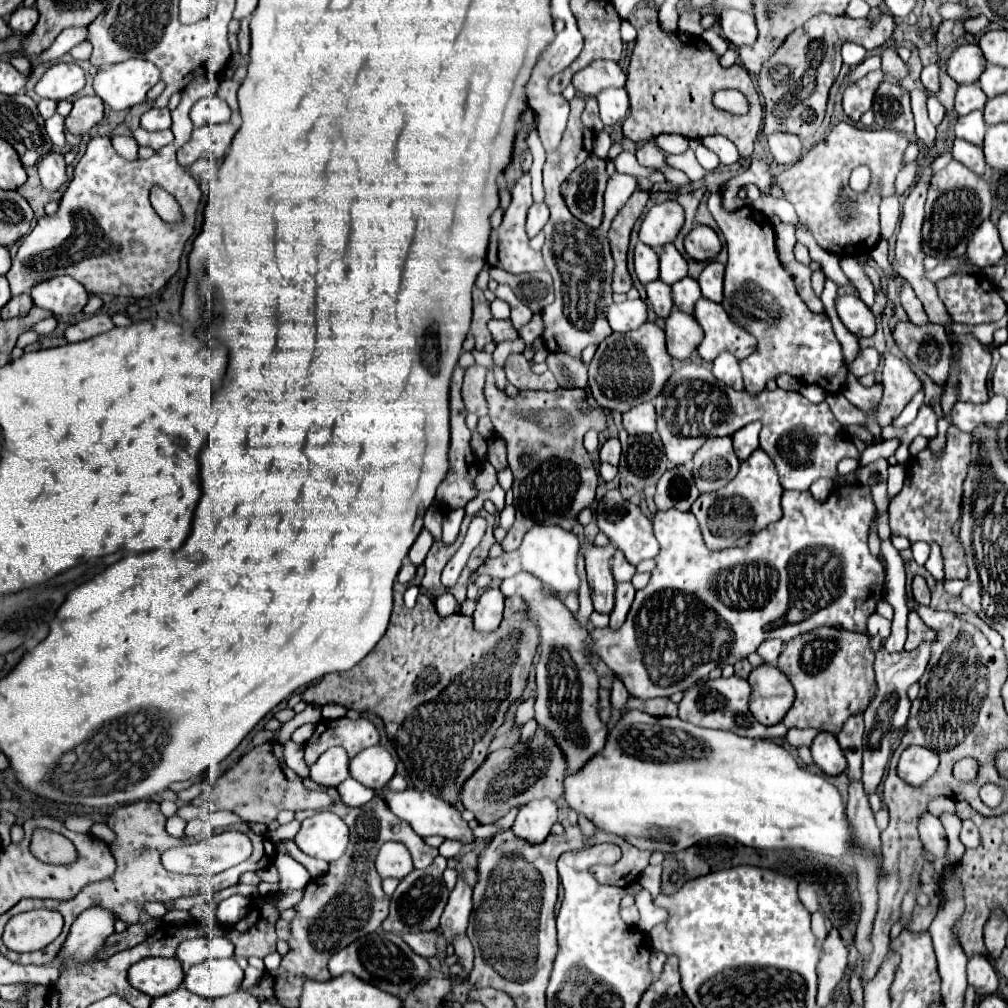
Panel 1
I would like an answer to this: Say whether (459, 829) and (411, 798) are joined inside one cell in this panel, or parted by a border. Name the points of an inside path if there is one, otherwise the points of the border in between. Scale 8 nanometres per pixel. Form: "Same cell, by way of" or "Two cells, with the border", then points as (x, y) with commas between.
Same cell, by way of (435, 813)

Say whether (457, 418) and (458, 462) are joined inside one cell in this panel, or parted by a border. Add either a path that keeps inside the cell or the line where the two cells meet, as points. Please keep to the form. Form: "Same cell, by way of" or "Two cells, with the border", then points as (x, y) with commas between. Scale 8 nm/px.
Same cell, by way of (457, 441)

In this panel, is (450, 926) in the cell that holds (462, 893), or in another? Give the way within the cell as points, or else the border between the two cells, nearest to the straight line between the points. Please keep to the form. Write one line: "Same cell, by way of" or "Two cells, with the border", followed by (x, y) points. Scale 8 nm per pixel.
Same cell, by way of (463, 911)

